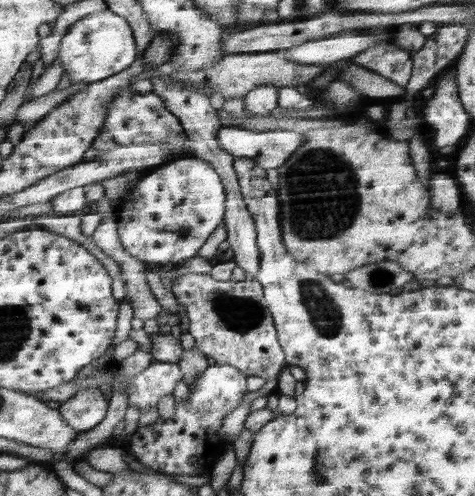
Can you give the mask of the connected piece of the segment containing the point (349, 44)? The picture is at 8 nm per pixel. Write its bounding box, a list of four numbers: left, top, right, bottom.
[287,27,396,66]

